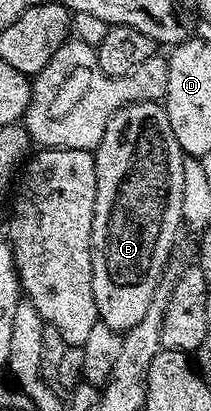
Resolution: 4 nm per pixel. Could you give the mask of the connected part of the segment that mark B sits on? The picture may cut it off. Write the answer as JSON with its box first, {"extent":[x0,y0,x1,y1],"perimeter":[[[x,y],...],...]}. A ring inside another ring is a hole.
{"extent":[91,100,187,334],"perimeter":[[[156,100],[125,104],[107,122],[107,130],[103,130],[103,138],[95,150],[95,218],[91,230],[93,243],[93,289],[95,290],[95,306],[100,323],[111,326],[111,330],[122,334],[129,332],[137,322],[147,314],[147,306],[151,306],[151,298],[158,284],[166,275],[165,263],[169,260],[169,251],[177,240],[177,231],[183,228],[183,170],[187,157],[182,152],[179,142],[175,142],[175,134],[171,131],[171,122],[167,122],[164,103]]]}

